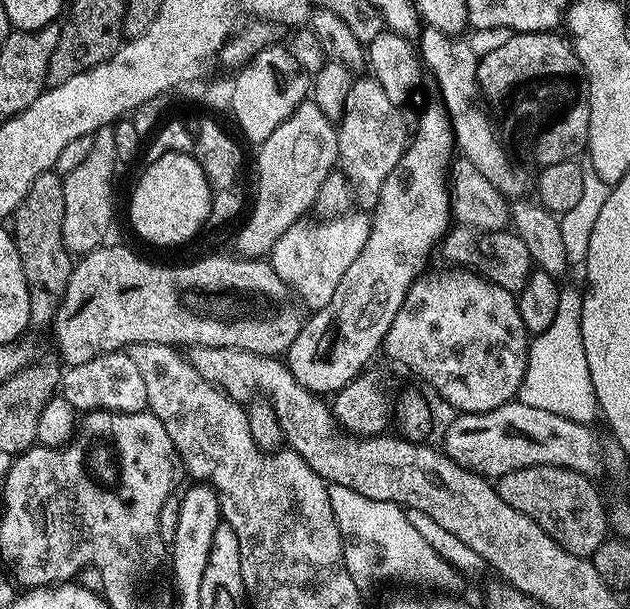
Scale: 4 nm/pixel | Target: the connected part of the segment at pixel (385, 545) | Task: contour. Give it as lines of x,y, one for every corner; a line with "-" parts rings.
330,486
330,503
336,516
336,524
342,533
344,544
344,560
348,564
348,572
359,587
366,588
373,578
407,578
410,582
419,582
422,586
431,586
434,592
458,592
464,582
463,575
448,560
436,556
436,551
422,537
412,524
408,524
406,510
395,502
368,500
368,496
360,496
360,492
352,492
352,488

